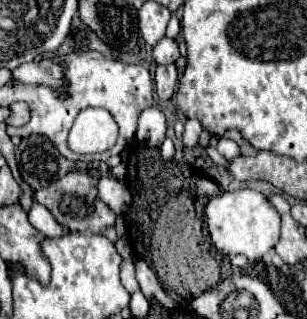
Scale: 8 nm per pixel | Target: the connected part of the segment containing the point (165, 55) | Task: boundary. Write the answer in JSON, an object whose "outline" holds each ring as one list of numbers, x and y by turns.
{"outline":[[163,38,153,46,153,60,155,64,173,64,179,58,177,42,171,38]]}

